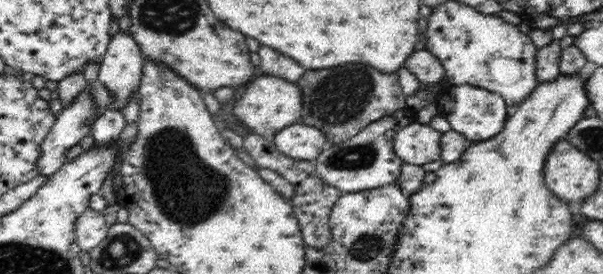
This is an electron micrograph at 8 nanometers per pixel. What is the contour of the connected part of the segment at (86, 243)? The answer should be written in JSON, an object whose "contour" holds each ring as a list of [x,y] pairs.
{"contour":[[[88,207],[88,210],[78,216],[75,224],[75,241],[81,250],[89,252],[109,234],[110,228],[101,211],[96,212]]]}

